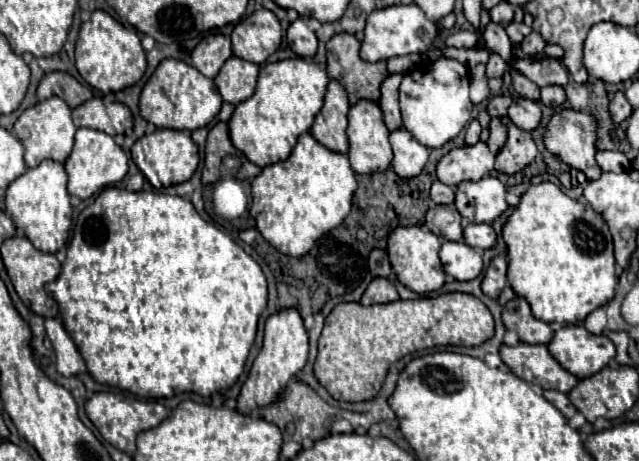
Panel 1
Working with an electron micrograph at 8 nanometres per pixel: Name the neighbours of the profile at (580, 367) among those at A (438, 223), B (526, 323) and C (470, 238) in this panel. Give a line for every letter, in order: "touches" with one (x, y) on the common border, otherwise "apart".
A: apart
B: touches (551, 337)
C: apart

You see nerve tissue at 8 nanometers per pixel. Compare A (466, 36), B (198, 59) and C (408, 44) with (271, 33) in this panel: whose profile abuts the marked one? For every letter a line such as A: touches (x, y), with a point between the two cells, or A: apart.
A: apart
B: touches (231, 46)
C: apart

